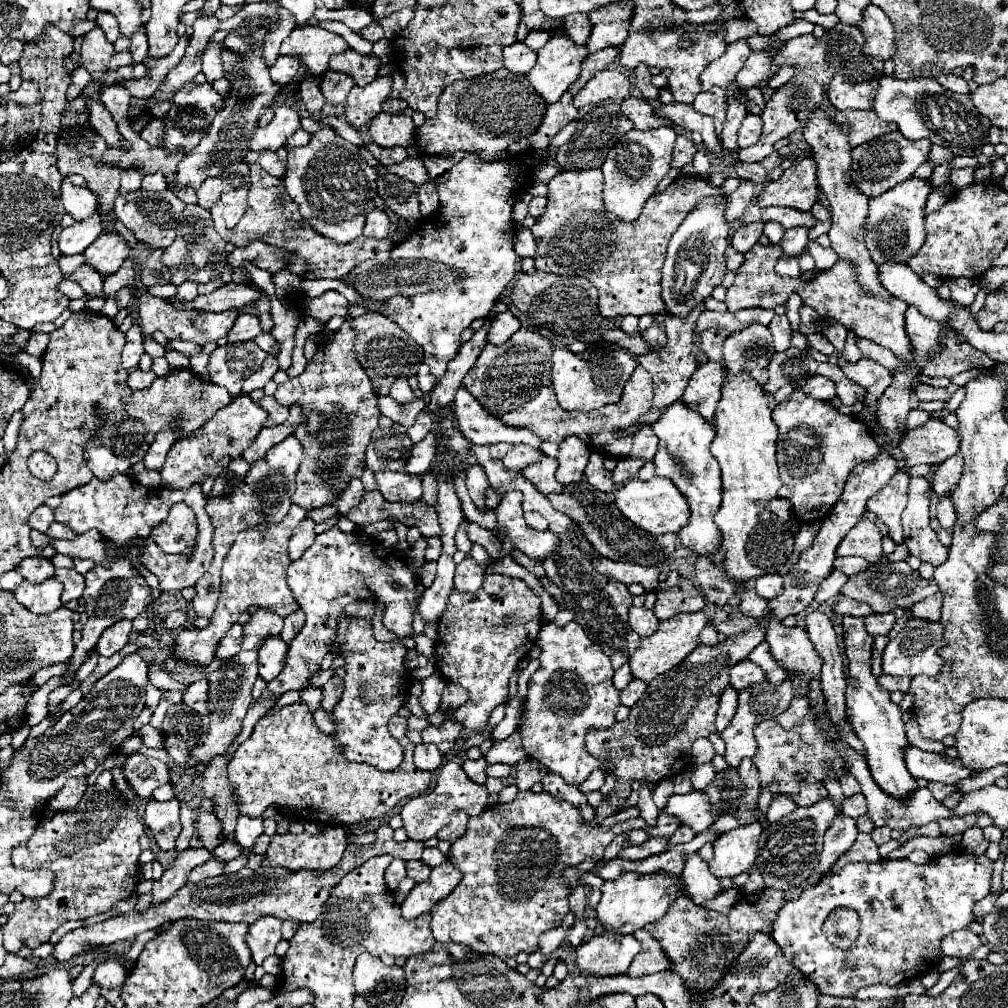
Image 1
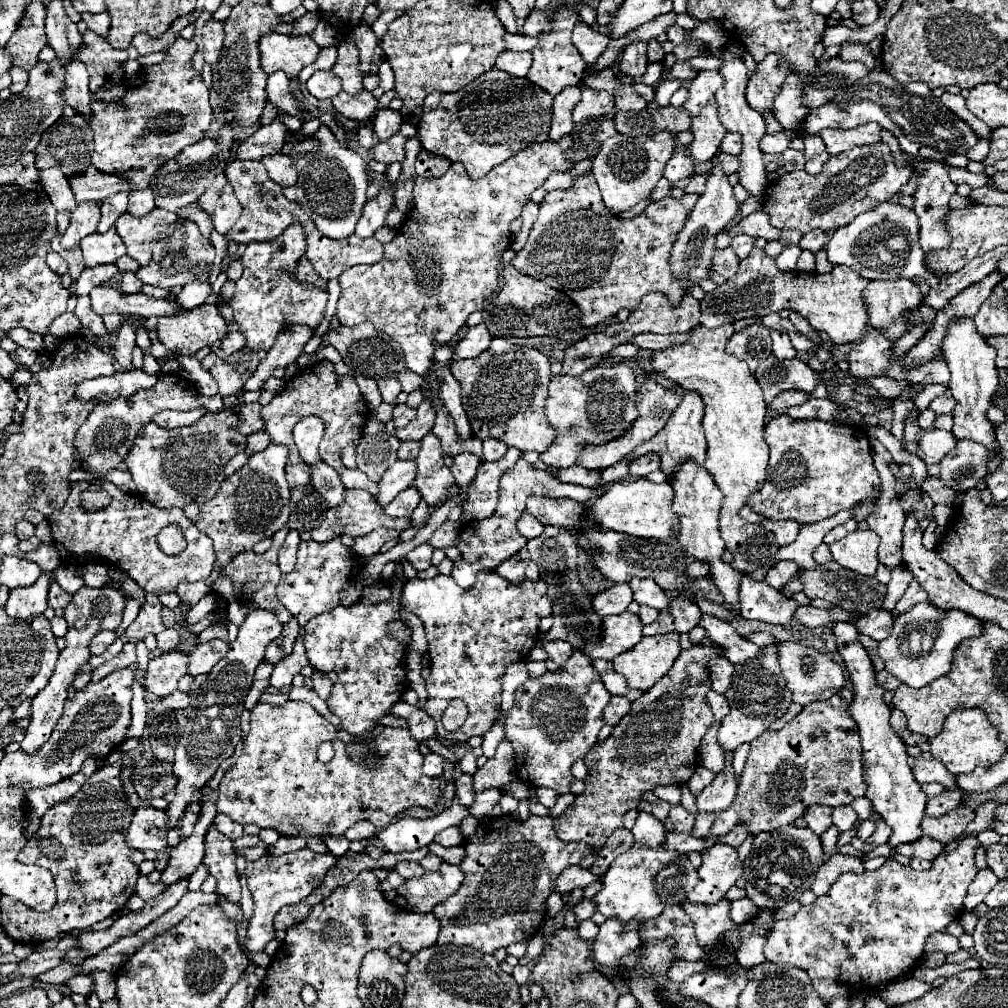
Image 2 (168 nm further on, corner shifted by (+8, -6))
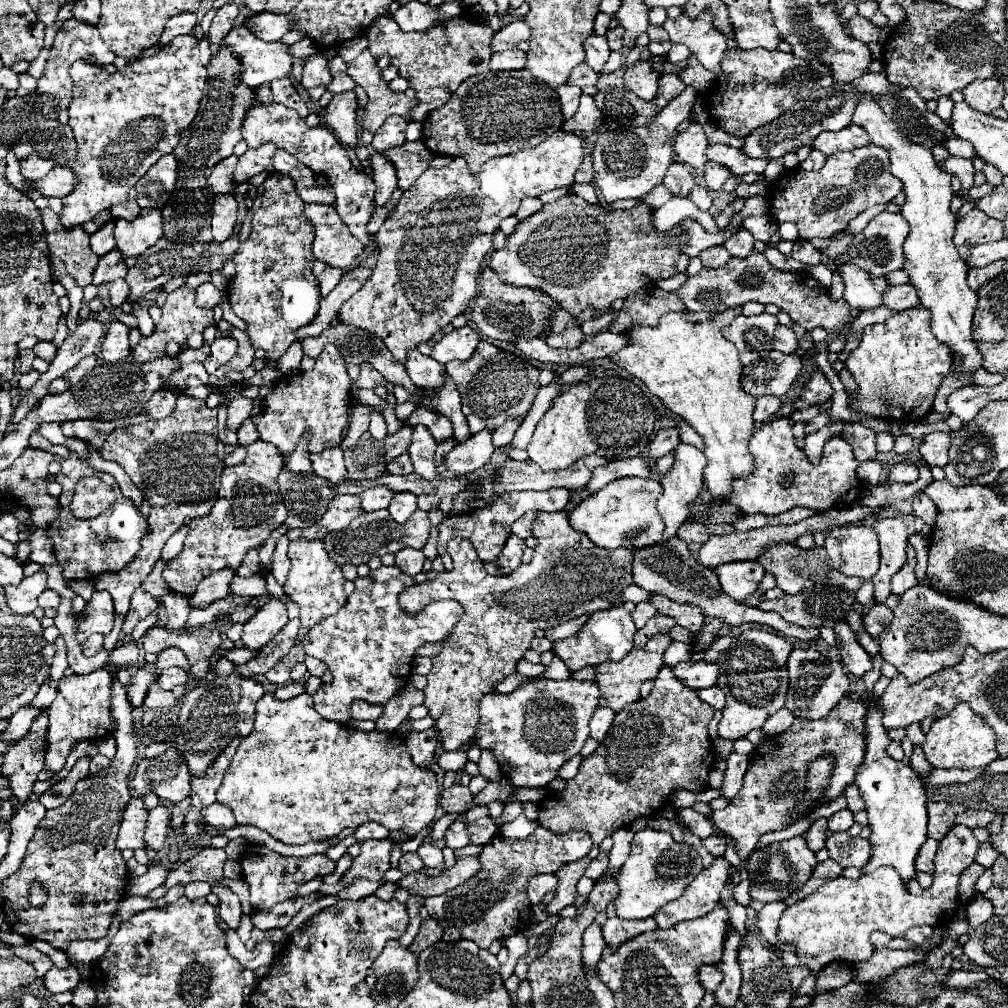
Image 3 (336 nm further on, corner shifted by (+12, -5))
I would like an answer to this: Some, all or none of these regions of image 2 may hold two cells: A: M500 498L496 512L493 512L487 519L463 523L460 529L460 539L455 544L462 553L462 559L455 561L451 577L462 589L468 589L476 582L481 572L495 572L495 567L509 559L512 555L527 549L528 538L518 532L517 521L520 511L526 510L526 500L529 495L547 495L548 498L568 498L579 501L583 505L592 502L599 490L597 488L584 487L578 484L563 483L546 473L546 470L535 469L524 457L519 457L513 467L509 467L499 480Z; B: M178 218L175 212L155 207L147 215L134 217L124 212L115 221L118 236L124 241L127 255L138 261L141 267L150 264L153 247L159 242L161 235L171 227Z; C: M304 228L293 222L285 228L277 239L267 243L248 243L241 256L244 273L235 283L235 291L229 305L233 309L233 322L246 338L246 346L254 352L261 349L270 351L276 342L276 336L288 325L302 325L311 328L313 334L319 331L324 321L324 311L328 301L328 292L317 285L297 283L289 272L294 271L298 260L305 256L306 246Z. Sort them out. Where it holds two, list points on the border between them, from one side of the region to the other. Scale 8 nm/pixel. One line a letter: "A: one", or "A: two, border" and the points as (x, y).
A: one
B: one
C: one

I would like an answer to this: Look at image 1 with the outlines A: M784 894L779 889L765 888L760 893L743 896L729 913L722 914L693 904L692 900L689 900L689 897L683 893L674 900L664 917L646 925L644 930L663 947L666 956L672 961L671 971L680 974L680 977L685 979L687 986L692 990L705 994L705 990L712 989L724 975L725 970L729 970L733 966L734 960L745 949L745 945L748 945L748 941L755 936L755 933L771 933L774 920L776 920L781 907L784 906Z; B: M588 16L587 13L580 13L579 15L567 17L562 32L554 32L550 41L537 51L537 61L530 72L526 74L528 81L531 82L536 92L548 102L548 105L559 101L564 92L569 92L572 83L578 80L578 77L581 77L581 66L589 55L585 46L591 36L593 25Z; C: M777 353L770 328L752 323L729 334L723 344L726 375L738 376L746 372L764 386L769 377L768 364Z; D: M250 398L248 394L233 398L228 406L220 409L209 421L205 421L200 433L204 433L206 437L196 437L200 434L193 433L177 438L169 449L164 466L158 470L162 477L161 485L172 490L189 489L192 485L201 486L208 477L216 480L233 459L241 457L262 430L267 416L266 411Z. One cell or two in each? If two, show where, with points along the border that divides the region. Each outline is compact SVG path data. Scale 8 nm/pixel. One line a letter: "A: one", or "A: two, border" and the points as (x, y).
A: one
B: two, border (561, 33), (566, 34), (577, 44), (584, 46)
C: one
D: one

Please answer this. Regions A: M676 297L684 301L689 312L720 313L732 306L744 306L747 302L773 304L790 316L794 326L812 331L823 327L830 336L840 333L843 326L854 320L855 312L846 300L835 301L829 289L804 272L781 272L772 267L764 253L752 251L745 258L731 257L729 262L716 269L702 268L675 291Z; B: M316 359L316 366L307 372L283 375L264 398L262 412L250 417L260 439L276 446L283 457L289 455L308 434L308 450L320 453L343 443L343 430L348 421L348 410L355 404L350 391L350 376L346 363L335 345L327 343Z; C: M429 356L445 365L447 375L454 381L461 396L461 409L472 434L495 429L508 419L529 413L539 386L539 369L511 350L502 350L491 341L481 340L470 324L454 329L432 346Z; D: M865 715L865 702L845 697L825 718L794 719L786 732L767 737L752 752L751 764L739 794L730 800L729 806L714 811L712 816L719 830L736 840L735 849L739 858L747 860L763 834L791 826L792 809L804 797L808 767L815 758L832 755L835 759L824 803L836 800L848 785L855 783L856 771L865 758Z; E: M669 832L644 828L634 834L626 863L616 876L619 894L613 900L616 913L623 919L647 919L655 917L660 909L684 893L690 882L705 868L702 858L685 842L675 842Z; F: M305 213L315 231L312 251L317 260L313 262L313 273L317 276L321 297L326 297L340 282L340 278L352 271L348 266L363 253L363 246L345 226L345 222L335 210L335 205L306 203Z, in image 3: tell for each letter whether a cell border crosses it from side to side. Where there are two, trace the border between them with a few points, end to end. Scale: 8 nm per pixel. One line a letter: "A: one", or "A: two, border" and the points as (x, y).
A: one
B: one
C: two, border (481, 340), (470, 357), (465, 360), (451, 359), (445, 365)
D: one
E: one
F: two, border (317, 259), (336, 267), (347, 268)

